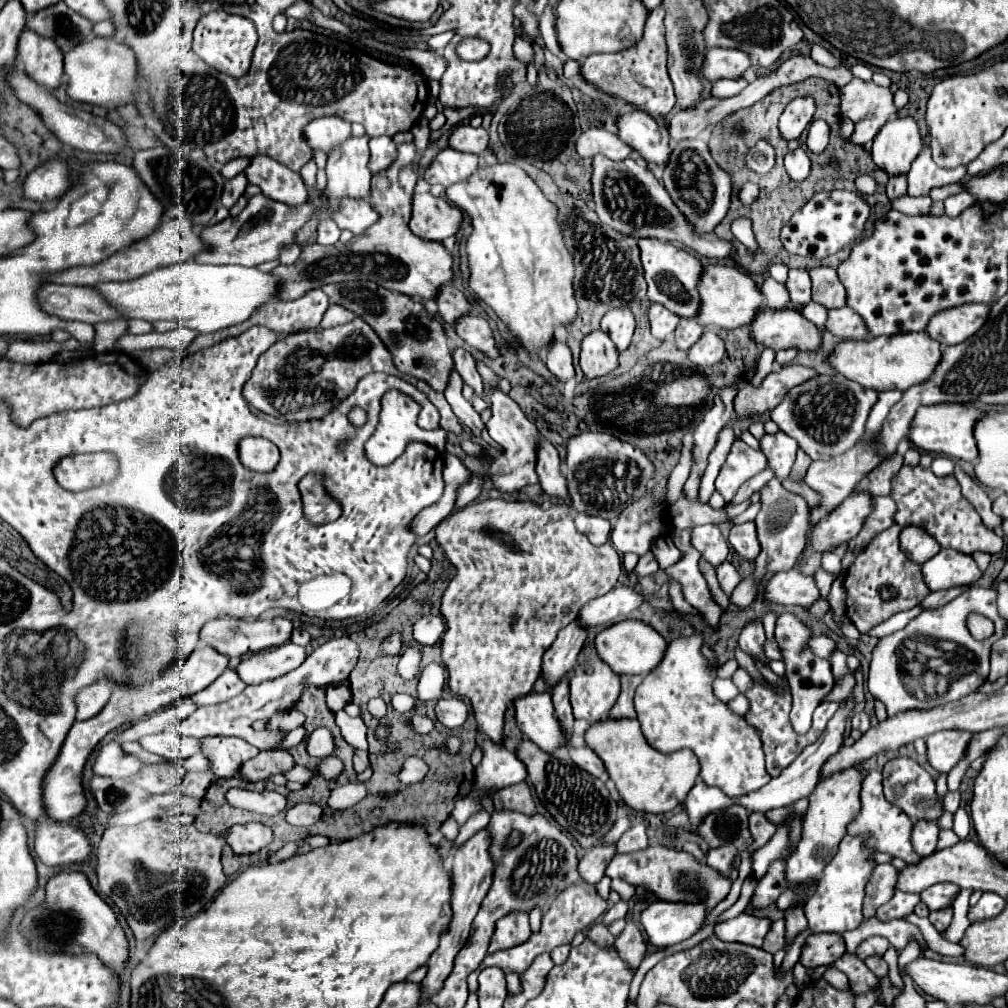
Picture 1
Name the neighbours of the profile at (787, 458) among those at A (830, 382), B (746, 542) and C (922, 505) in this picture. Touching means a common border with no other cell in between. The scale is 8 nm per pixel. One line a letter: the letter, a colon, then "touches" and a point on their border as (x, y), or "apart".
A: touches (790, 437)
B: apart
C: apart

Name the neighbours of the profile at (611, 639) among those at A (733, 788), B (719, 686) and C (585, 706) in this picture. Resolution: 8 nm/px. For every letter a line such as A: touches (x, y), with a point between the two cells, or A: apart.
A: touches (660, 661)
B: apart
C: touches (608, 666)

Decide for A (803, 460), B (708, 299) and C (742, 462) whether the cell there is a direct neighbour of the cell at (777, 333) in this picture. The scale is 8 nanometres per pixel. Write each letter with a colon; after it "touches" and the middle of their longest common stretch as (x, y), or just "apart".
A: apart
B: touches (756, 315)
C: apart

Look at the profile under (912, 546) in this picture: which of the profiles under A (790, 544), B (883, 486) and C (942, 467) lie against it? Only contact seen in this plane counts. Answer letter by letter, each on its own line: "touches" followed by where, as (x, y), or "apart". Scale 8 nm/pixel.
A: apart
B: apart
C: apart

